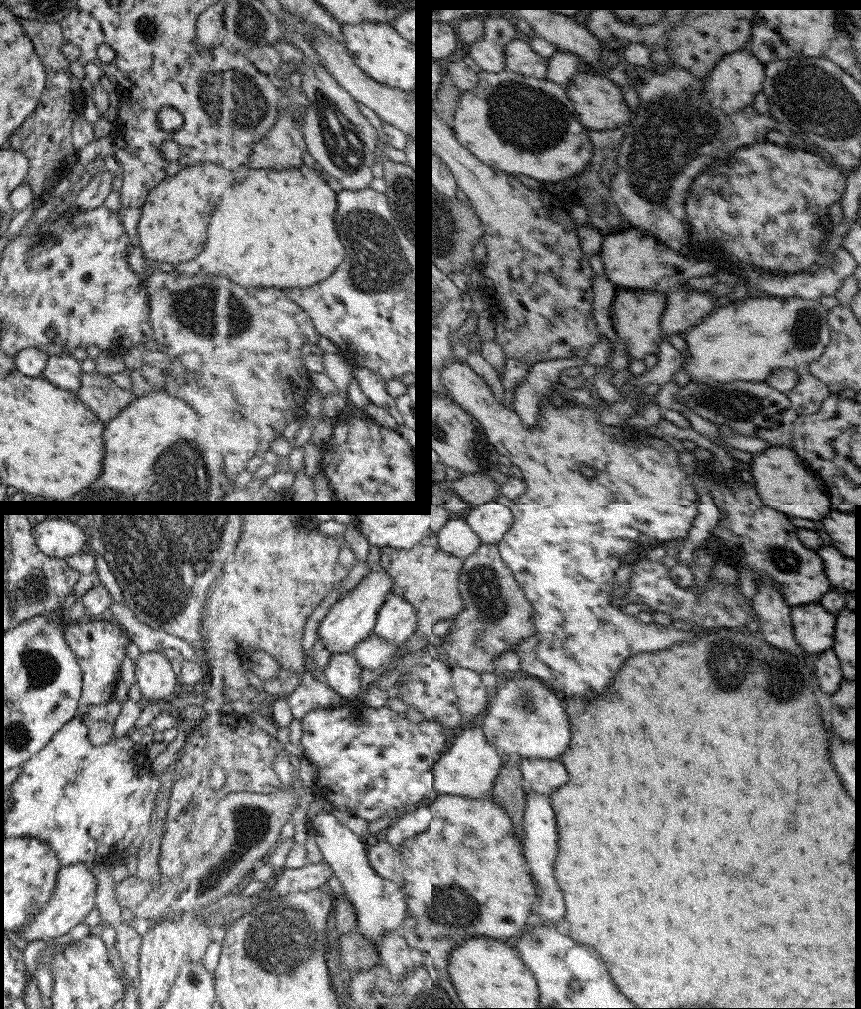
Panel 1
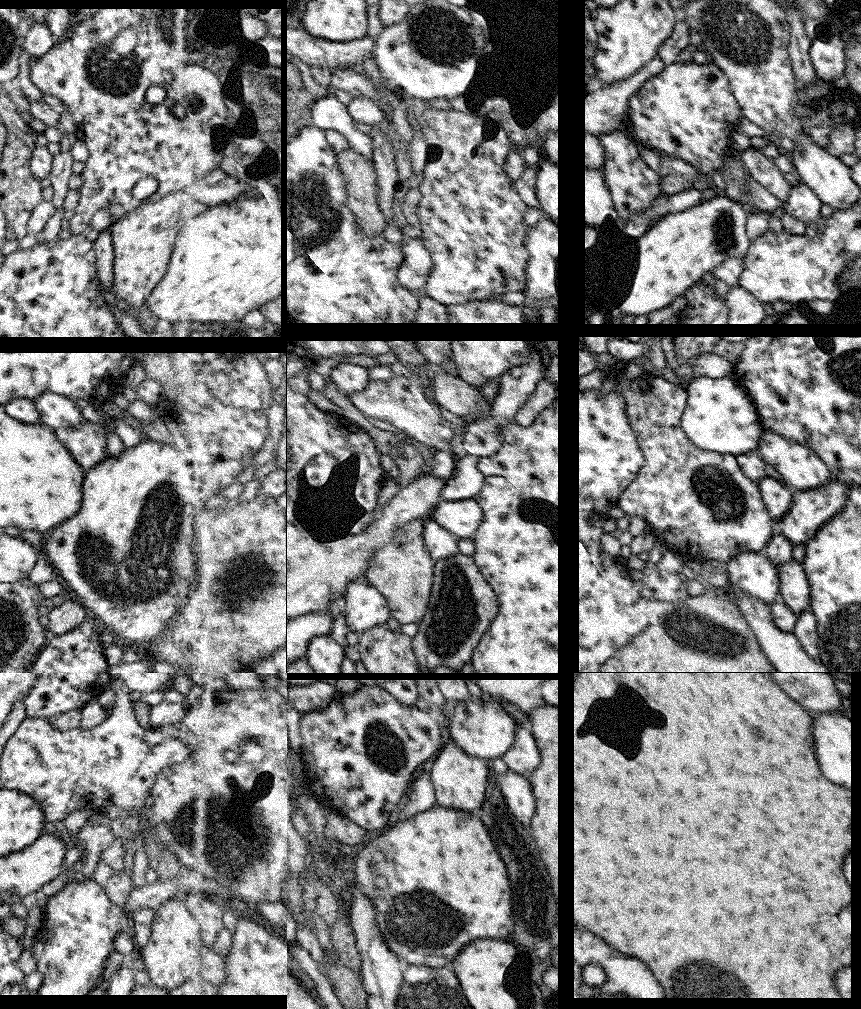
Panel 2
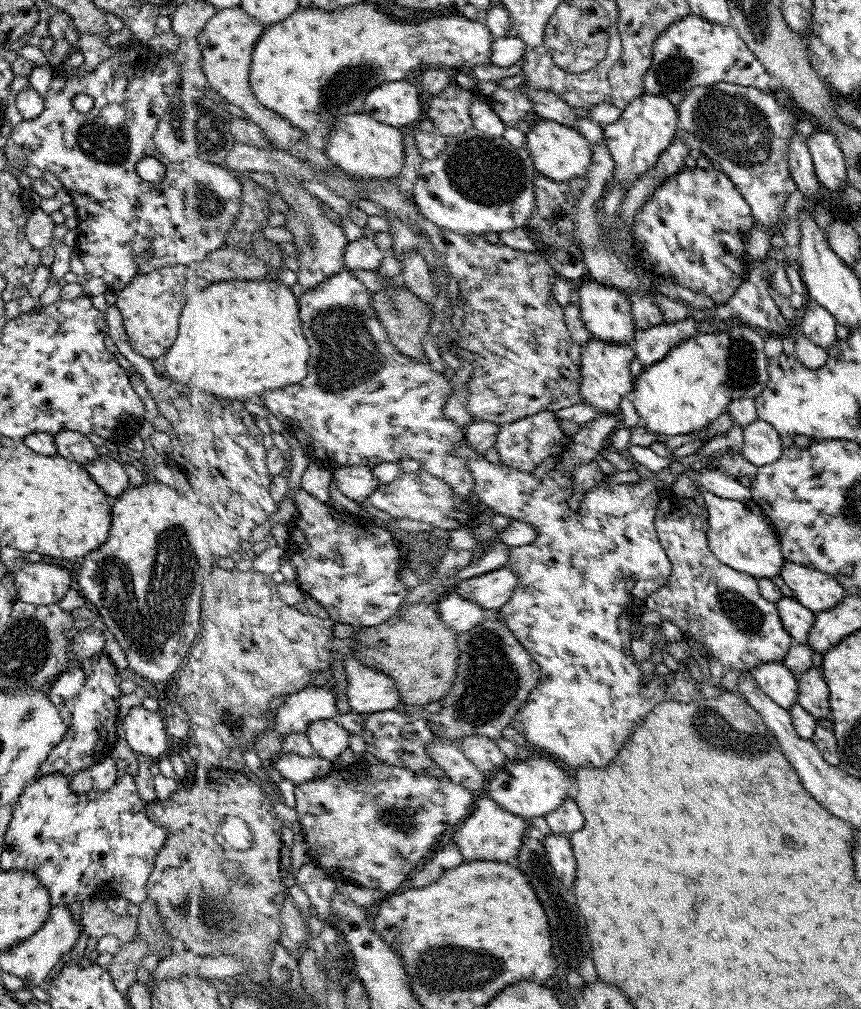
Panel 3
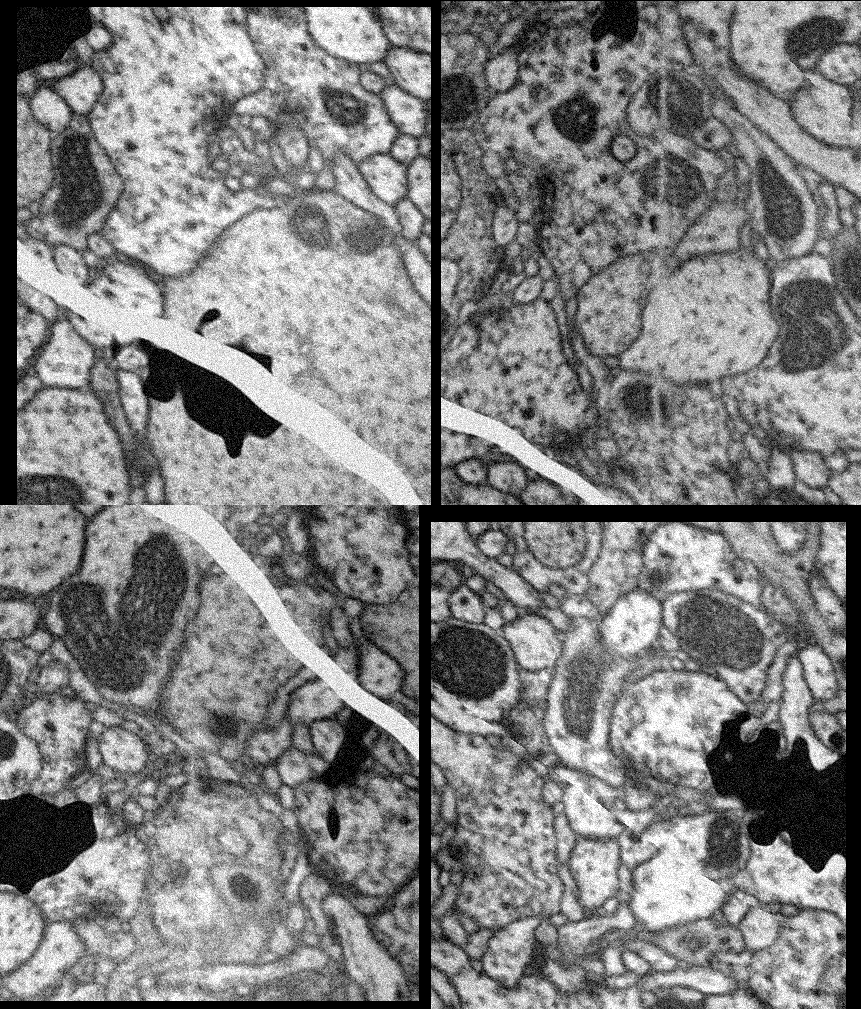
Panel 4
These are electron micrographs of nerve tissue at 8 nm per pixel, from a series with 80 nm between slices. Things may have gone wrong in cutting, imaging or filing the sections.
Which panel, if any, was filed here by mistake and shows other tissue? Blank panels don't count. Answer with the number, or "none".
none

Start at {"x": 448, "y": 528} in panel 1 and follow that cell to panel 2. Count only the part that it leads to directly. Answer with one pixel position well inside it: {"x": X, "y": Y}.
{"x": 441, "y": 542}

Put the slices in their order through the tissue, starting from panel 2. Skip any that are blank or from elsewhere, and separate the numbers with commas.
2, 3, 4, 1

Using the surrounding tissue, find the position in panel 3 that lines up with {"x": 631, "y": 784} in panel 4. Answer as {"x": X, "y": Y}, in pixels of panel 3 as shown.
{"x": 658, "y": 298}

